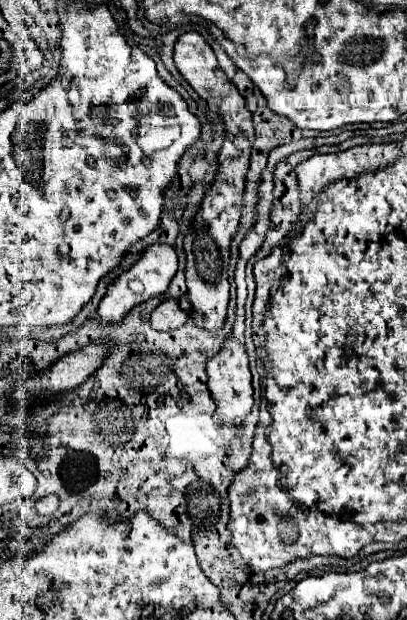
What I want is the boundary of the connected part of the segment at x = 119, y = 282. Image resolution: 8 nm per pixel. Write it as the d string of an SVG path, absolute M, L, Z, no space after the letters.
M151 244L147 248L143 248L143 252L139 254L139 260L123 274L119 274L109 286L107 292L97 308L97 316L101 320L105 320L107 324L117 324L123 320L123 316L129 314L129 310L145 300L149 300L151 296L159 296L165 294L171 278L177 272L177 254L175 248L169 244Z

